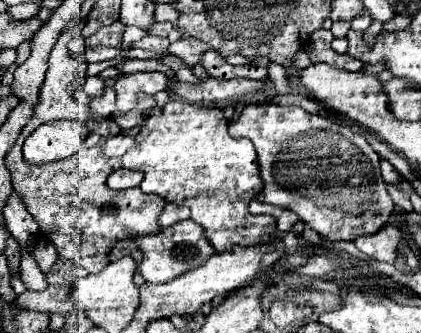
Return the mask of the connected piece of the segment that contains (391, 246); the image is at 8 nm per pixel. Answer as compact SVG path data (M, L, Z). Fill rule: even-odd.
M389 224L373 236L359 236L355 246L379 262L393 264L393 258L397 258L397 246L401 246L401 238L405 238L405 234L397 226Z

